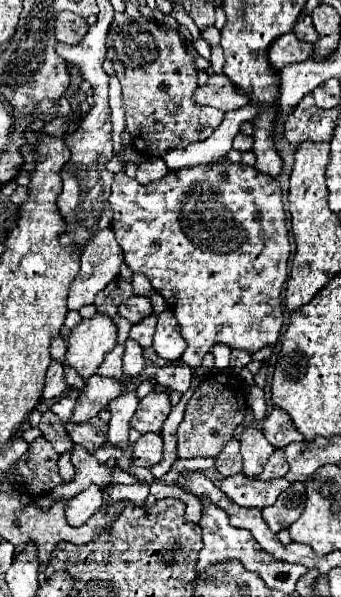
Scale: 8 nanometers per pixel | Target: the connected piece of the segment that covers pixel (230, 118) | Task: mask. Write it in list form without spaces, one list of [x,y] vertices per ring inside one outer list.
[[[249,102],[243,108],[231,110],[225,114],[221,126],[205,140],[205,142],[195,142],[183,150],[169,150],[165,154],[165,162],[171,170],[181,170],[181,168],[191,168],[191,166],[211,166],[217,164],[221,158],[229,154],[233,148],[233,136],[239,132],[241,122],[257,118],[259,104]]]

